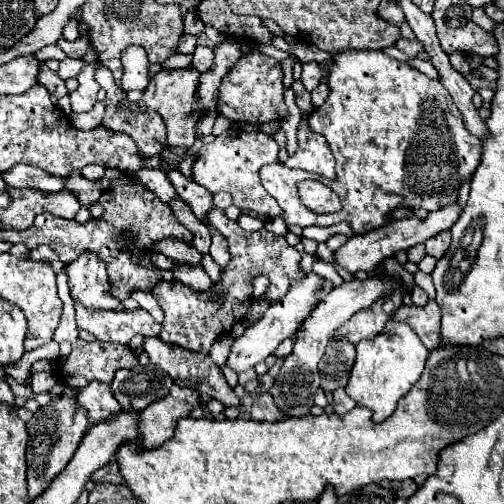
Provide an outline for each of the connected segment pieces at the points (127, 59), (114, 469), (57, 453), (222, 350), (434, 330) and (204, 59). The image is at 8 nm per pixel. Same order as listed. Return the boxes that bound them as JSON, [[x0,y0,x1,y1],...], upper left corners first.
[[122,45,150,91],[86,459,124,491],[26,395,88,503],[210,335,232,367],[394,301,440,349],[192,46,214,72]]

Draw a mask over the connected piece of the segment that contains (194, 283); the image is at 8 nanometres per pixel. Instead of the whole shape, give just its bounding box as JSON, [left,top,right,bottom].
[172,263,214,291]

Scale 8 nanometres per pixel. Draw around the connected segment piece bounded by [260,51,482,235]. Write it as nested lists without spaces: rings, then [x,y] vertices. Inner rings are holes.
[[[342,51],[334,55],[334,65],[328,73],[330,95],[322,107],[310,115],[310,127],[322,133],[332,147],[336,157],[336,181],[328,181],[320,175],[310,175],[300,169],[288,169],[286,165],[264,165],[260,169],[260,179],[264,189],[280,203],[284,209],[284,221],[288,227],[318,225],[332,227],[346,221],[354,235],[364,235],[392,221],[392,211],[398,207],[422,207],[426,211],[436,211],[446,205],[454,205],[460,187],[472,179],[476,167],[480,165],[480,139],[468,133],[462,123],[460,111],[454,105],[450,93],[442,87],[438,79],[428,79],[416,69],[390,59],[382,51]],[[304,179],[318,179],[330,187],[342,203],[342,211],[318,215],[307,209],[296,191],[296,183]]]

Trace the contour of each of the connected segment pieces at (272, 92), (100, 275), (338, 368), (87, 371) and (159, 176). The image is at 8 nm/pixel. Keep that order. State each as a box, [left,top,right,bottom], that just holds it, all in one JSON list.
[[218,51,288,125],[64,253,124,311],[318,339,356,391],[56,339,138,389],[136,169,178,203]]

